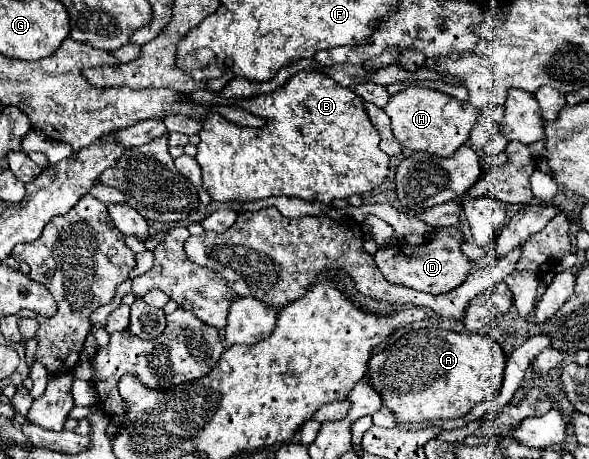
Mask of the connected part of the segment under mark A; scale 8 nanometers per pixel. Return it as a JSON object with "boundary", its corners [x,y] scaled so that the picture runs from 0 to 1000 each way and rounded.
{"boundary":[[[694,719],[667,741],[657,758],[633,771],[626,784],[626,832],[647,858],[650,880],[664,889],[677,919],[722,919],[722,915],[762,915],[789,906],[806,880],[837,871],[854,837],[857,771],[844,741],[823,728],[776,728],[759,719]]]}

